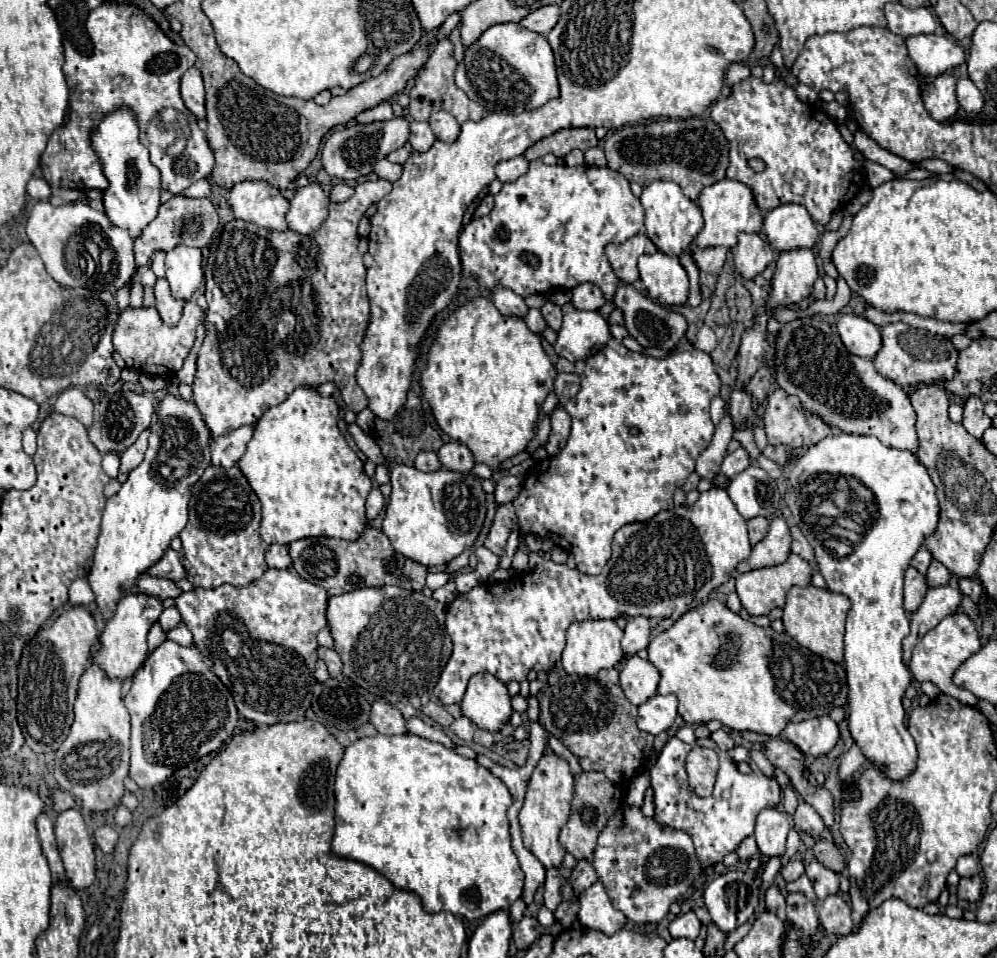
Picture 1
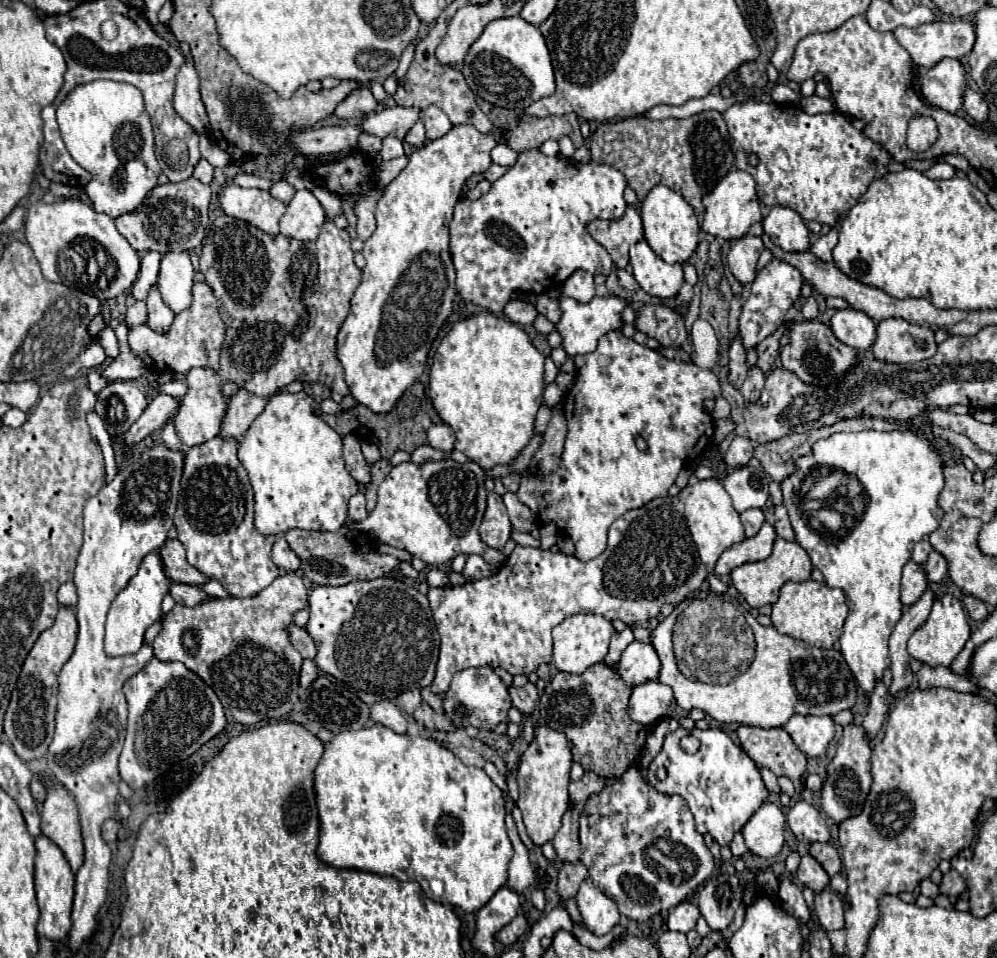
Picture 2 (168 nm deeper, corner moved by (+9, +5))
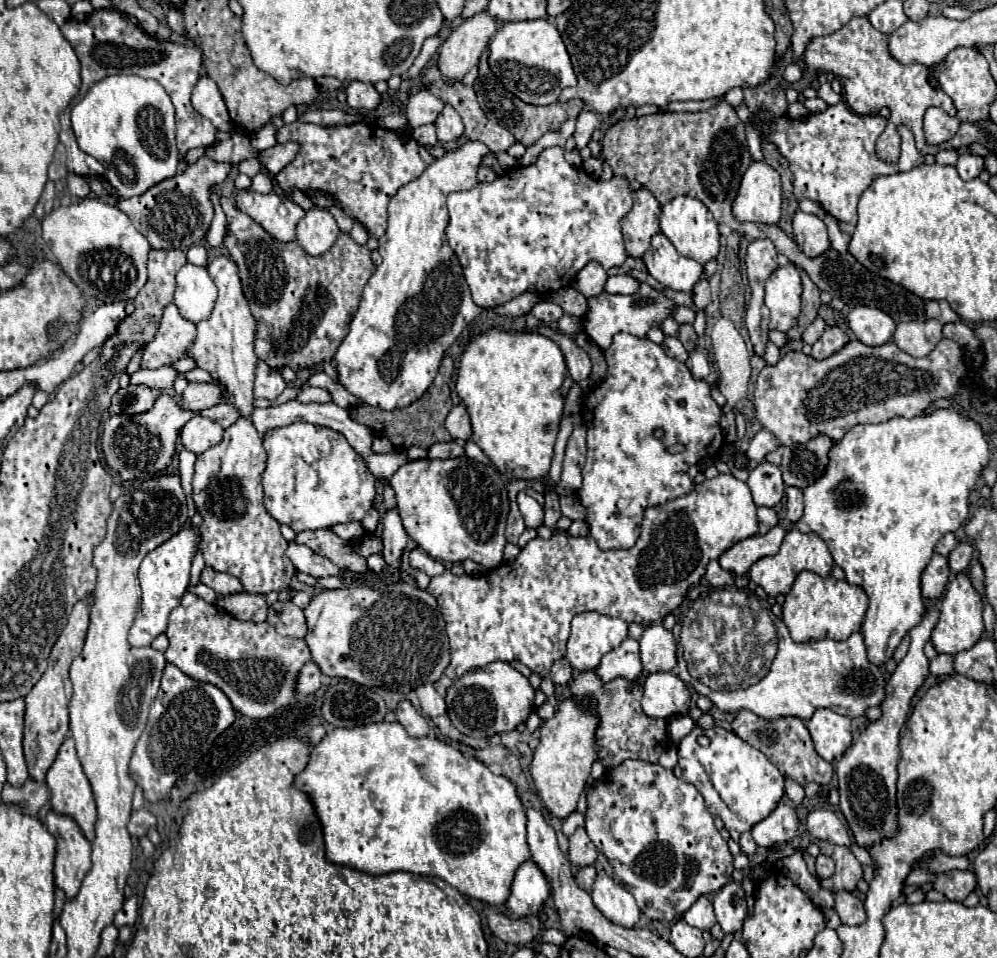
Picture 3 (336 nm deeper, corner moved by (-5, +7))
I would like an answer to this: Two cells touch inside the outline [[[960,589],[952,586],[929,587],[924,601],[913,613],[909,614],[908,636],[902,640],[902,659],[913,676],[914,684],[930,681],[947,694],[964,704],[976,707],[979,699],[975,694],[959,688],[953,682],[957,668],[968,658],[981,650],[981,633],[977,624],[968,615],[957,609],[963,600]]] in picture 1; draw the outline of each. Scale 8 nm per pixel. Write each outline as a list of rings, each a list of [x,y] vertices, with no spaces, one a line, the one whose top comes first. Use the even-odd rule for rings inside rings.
[[[952,586],[929,587],[924,601],[913,613],[909,614],[908,636],[902,640],[902,659],[906,668],[909,668],[914,646],[918,641],[936,627],[946,616],[955,614],[963,600],[960,589]]]
[[[956,611],[955,614],[946,616],[914,646],[909,664],[909,671],[913,676],[914,684],[918,685],[925,681],[933,682],[941,693],[952,696],[964,704],[976,707],[979,701],[978,697],[956,686],[953,682],[953,676],[963,662],[981,650],[981,645],[981,633],[977,630],[977,624],[968,615],[962,611]]]

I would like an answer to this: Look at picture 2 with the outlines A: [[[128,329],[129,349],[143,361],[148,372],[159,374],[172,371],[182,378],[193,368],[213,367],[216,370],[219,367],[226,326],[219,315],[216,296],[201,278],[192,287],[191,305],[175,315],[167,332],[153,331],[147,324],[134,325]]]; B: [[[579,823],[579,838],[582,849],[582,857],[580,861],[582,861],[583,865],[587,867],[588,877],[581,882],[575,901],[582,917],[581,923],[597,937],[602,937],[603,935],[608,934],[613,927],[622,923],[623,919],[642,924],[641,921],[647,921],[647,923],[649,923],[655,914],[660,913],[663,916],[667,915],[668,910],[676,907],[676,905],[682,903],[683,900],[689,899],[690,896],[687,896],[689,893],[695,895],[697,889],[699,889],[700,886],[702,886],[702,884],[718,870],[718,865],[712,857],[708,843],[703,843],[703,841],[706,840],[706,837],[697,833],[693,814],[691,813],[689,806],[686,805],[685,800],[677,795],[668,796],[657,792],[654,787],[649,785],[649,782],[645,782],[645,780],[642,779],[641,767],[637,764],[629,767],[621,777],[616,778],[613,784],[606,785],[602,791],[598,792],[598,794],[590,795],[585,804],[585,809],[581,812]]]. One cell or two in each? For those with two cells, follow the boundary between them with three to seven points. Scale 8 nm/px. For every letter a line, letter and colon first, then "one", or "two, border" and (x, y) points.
A: one
B: two, border (588, 875), (591, 882), (614, 902), (623, 918)

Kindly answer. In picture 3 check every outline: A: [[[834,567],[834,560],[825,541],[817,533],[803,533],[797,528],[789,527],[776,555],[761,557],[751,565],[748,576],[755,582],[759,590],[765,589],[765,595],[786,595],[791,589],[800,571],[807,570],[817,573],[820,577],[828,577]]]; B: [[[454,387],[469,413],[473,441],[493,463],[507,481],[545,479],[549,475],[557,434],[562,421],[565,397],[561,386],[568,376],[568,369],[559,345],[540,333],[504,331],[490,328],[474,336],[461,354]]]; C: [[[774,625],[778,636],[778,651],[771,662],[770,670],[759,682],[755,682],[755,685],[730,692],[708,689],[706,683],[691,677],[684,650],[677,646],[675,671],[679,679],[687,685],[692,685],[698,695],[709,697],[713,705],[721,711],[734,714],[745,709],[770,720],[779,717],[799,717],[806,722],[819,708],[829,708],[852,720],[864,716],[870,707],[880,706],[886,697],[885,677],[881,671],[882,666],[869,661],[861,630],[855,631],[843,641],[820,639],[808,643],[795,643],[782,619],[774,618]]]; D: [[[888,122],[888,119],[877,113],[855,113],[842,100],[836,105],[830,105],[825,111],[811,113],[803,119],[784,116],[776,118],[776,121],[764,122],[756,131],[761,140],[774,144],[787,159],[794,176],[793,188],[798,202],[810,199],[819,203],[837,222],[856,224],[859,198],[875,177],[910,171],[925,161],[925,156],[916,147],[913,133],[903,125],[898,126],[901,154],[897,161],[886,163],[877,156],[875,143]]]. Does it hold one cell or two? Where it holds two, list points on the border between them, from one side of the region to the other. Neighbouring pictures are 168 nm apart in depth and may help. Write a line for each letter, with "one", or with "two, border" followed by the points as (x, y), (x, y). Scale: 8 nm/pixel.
A: one
B: one
C: one
D: one

